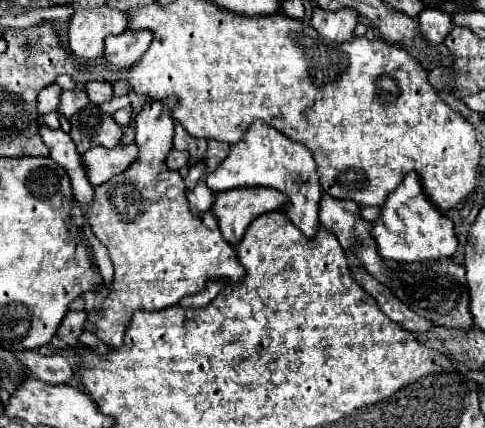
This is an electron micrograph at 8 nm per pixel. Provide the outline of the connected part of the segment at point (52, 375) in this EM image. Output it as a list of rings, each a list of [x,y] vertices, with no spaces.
[[[18,352],[18,358],[30,368],[32,376],[46,384],[62,384],[70,382],[72,368],[70,362],[60,354],[40,354],[40,352]]]

